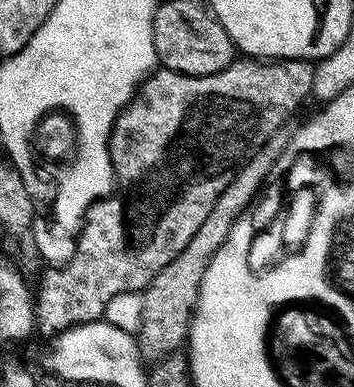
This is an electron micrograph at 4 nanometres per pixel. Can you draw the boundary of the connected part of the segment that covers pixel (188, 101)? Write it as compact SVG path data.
M284 58L282 60L239 60L227 67L226 70L210 74L209 76L189 76L176 70L166 68L156 69L143 79L136 95L123 107L121 113L115 117L115 126L111 129L111 169L113 171L114 192L105 198L98 198L97 201L87 209L87 214L83 218L83 224L77 231L75 238L75 255L64 266L44 269L45 272L39 278L39 290L34 295L35 300L35 320L40 331L44 330L48 336L54 336L63 330L68 330L70 326L80 326L86 322L97 322L103 318L105 308L109 300L113 300L122 294L134 294L141 292L193 240L193 235L197 233L197 228L205 221L205 216L209 216L209 211L213 209L213 204L217 204L217 196L225 192L229 180L233 180L235 173L243 167L243 163L248 158L262 148L265 140L277 132L284 124L290 123L291 113L299 106L299 101L310 95L313 88L314 65L305 58Z

